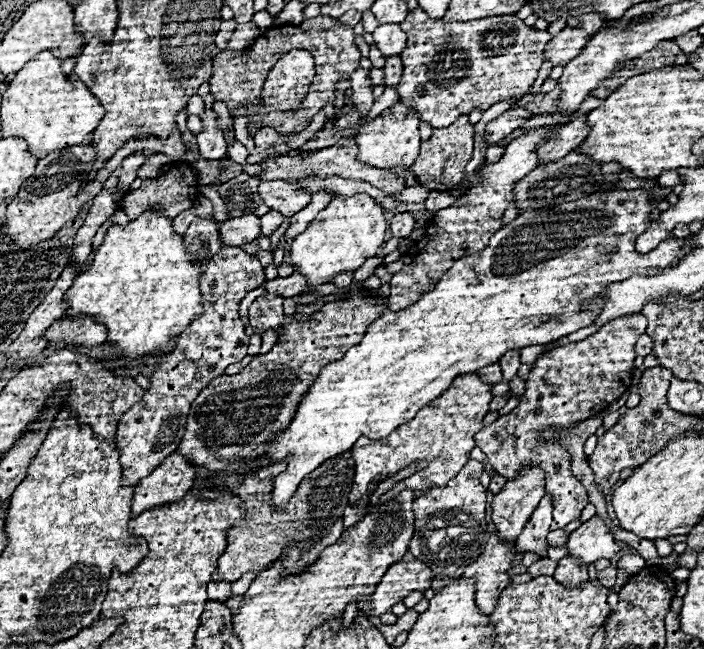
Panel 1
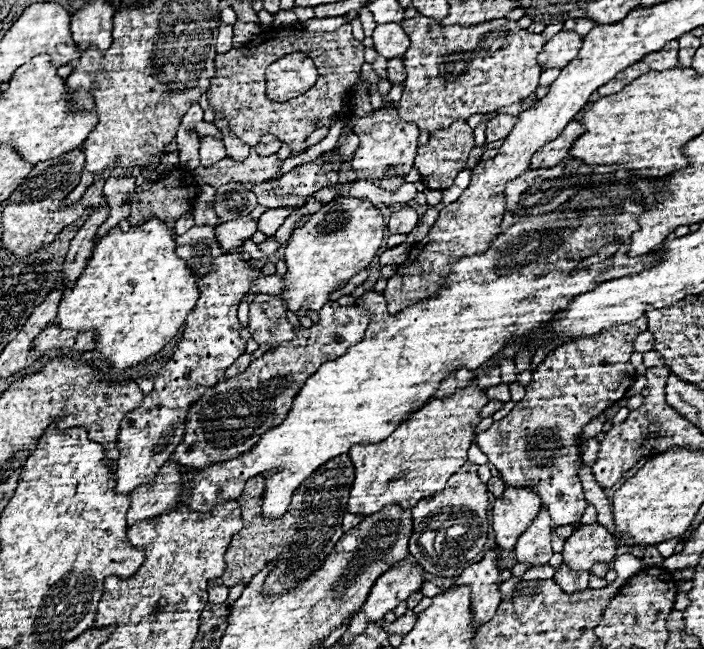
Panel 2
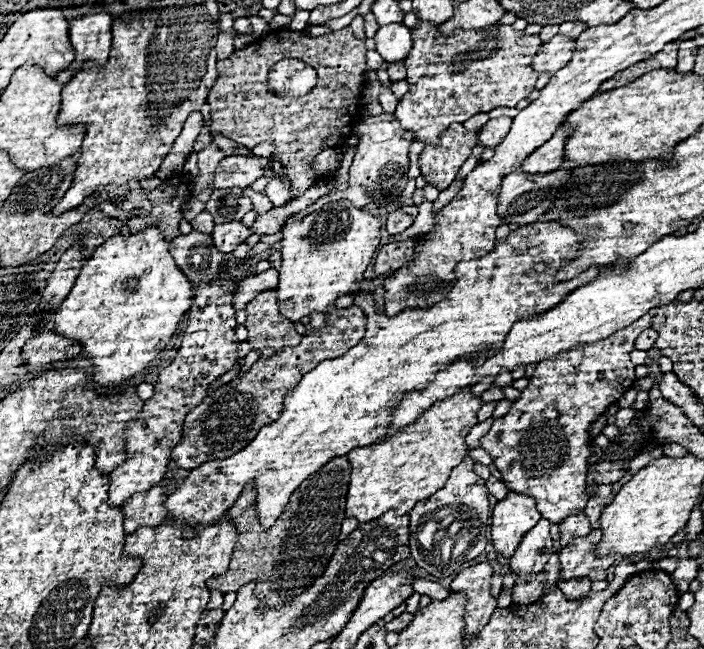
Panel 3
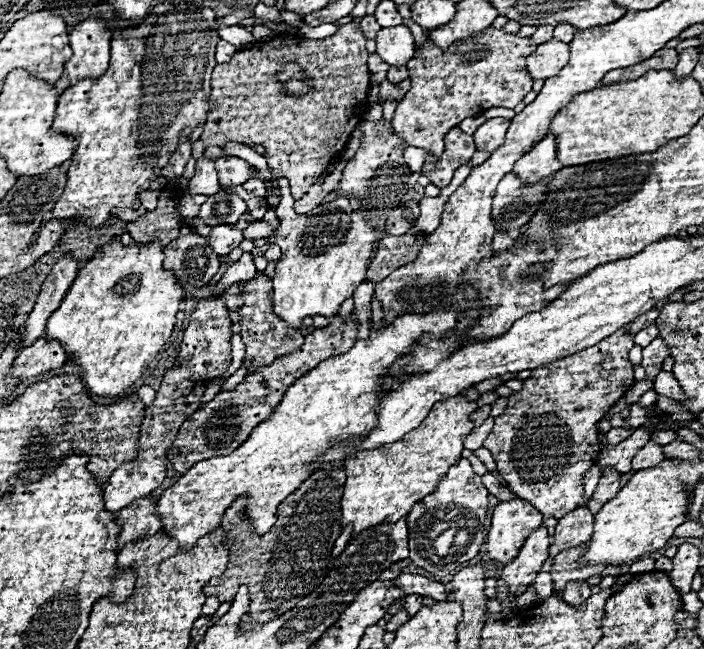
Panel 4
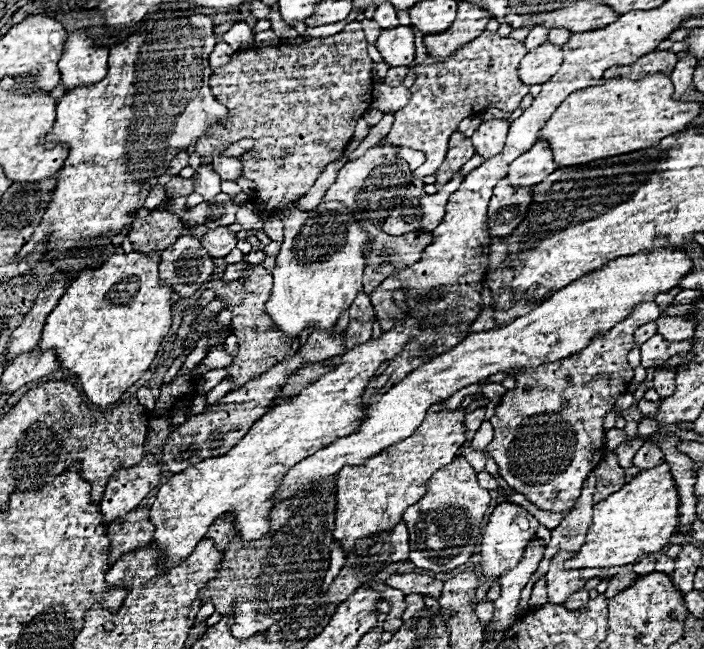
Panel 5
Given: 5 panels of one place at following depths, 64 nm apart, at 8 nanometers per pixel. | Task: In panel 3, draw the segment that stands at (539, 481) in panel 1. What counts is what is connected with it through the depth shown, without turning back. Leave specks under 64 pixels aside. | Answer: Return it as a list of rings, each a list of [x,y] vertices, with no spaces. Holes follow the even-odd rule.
[[[508,492],[492,510],[492,544],[496,552],[510,558],[522,536],[542,518],[536,500],[516,492]]]

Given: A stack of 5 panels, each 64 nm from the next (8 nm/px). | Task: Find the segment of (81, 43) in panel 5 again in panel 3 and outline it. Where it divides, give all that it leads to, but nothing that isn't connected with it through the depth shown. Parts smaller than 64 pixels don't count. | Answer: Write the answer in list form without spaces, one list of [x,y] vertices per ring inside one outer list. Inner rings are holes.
[[[102,6],[70,22],[70,42],[76,50],[76,60],[70,64],[72,72],[78,72],[86,60],[94,60],[98,66],[106,64],[112,40],[110,26],[112,16]]]

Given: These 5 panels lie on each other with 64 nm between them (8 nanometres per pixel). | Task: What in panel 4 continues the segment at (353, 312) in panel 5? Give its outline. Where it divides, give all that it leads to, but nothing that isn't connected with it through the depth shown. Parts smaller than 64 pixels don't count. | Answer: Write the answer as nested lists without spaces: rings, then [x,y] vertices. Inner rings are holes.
[[[362,282],[358,286],[358,290],[354,292],[354,314],[358,316],[358,340],[366,338],[370,334],[370,300],[374,294],[374,286],[376,284],[368,284]]]

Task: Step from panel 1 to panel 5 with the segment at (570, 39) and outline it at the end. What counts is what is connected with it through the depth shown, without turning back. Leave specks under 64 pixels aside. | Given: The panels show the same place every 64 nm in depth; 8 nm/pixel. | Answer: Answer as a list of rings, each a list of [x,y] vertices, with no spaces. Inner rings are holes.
[[[542,44],[534,50],[530,50],[522,64],[520,64],[520,78],[526,84],[542,84],[546,80],[550,80],[550,76],[554,76],[558,72],[558,68],[562,66],[562,46],[556,44]]]

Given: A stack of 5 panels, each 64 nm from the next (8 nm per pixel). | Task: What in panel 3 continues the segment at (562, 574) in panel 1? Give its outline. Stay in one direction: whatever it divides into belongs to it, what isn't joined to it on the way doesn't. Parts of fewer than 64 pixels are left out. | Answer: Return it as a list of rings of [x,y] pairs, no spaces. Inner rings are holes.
[[[584,576],[584,578],[570,578],[570,580],[558,580],[558,584],[556,584],[564,594],[566,594],[566,598],[584,598],[588,592],[590,592],[590,578],[588,576]]]

